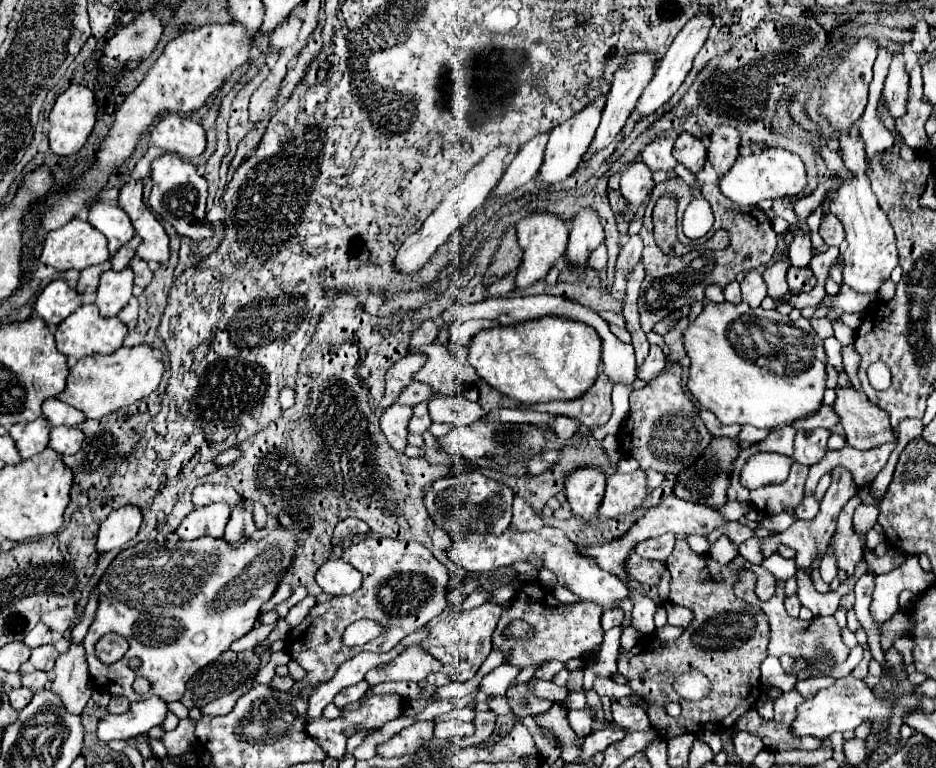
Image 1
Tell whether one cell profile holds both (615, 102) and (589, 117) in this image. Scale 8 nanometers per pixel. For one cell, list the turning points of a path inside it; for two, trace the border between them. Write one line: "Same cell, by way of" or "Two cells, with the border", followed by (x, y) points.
Two cells, with the border (579, 168), (582, 156), (588, 151), (589, 145), (592, 143), (596, 130), (598, 129), (601, 120), (601, 113), (603, 112), (605, 106), (606, 95)

